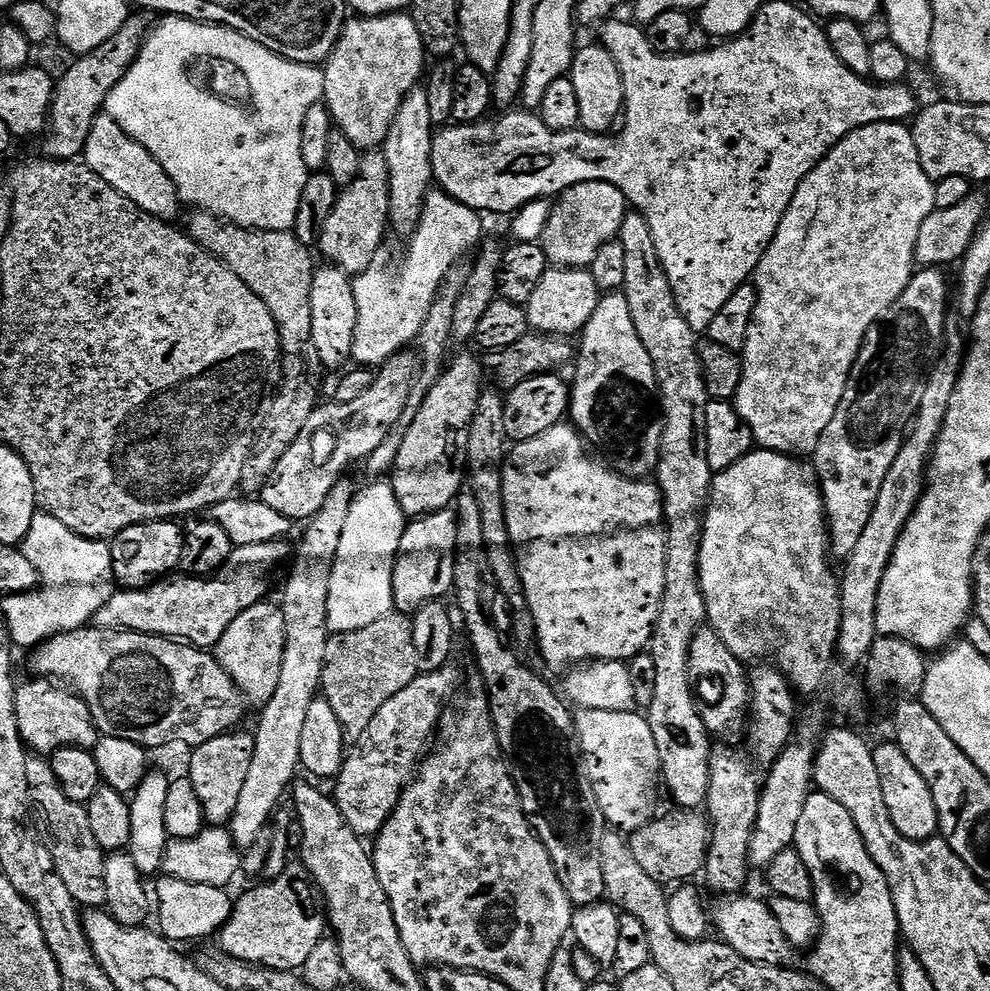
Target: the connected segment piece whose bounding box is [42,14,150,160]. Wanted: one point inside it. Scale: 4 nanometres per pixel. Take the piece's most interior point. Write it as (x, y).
(80, 97)

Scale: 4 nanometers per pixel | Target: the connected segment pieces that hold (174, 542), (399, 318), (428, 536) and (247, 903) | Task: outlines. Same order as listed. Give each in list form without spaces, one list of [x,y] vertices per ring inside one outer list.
[[[175,519],[151,520],[130,526],[114,537],[110,544],[112,575],[121,589],[146,588],[179,569],[185,529],[176,524],[179,523]]]
[[[439,190],[429,191],[420,223],[411,233],[412,241],[404,252],[400,268],[387,264],[384,258],[377,258],[366,271],[353,279],[354,302],[358,302],[358,326],[354,330],[352,360],[360,363],[357,365],[382,365],[415,341],[445,278],[476,243],[481,243],[484,220],[485,217],[475,208],[458,202],[453,196]]]
[[[452,510],[435,512],[429,516],[413,519],[405,527],[402,542],[396,551],[394,570],[392,571],[392,602],[401,613],[415,614],[424,604],[443,601],[444,595],[452,592],[454,562],[456,561],[456,513]]]
[[[289,863],[288,868],[277,880],[260,882],[257,888],[248,888],[239,897],[235,897],[230,918],[218,933],[219,951],[230,954],[247,964],[256,964],[259,968],[273,968],[283,972],[299,973],[314,946],[318,946],[326,936],[329,927],[326,909],[321,892],[312,875],[303,863]]]

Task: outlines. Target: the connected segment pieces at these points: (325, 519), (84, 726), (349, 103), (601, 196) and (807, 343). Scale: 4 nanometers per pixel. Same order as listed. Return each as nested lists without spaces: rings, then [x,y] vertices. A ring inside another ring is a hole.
[[[342,478],[334,486],[334,490],[330,490],[330,494],[326,498],[326,502],[322,502],[322,510],[318,510],[318,514],[313,516],[311,520],[307,521],[306,527],[308,528],[304,532],[304,545],[300,550],[295,551],[294,560],[296,556],[296,562],[292,568],[292,574],[288,578],[288,582],[284,586],[284,601],[282,601],[282,607],[284,610],[284,621],[286,622],[286,628],[288,630],[288,641],[286,642],[286,650],[284,651],[284,662],[282,664],[282,678],[278,682],[278,690],[268,699],[267,704],[263,705],[262,711],[264,712],[260,716],[260,725],[254,728],[254,735],[256,741],[254,742],[254,759],[250,761],[250,771],[246,778],[245,785],[242,786],[242,795],[238,798],[238,810],[234,810],[234,818],[230,825],[230,831],[237,849],[245,850],[258,838],[258,834],[262,832],[264,828],[269,827],[270,821],[273,819],[274,813],[277,808],[281,807],[283,798],[285,799],[286,793],[293,787],[294,781],[297,779],[296,771],[301,771],[302,765],[300,762],[300,751],[302,750],[302,726],[306,723],[306,714],[310,710],[310,702],[314,702],[318,698],[318,693],[321,691],[321,684],[323,682],[323,668],[326,662],[326,650],[328,637],[330,635],[328,631],[328,599],[330,598],[330,578],[332,577],[332,571],[336,565],[336,555],[338,554],[338,542],[342,542],[342,529],[346,526],[346,517],[350,514],[350,506],[352,505],[352,498],[354,495],[354,487],[348,481],[348,478]]]
[[[31,678],[19,685],[16,689],[16,717],[18,718],[18,730],[25,745],[33,753],[51,754],[60,748],[86,748],[93,749],[99,742],[102,733],[96,729],[96,722],[92,717],[88,703],[80,697],[80,693],[63,683],[52,678]]]
[[[391,12],[385,16],[356,16],[344,25],[344,33],[328,55],[324,69],[324,98],[333,125],[361,150],[376,150],[390,134],[390,126],[402,102],[421,83],[426,72],[426,53],[422,34],[414,26],[414,18],[407,12]]]
[[[582,182],[575,184],[555,197],[552,213],[546,222],[546,230],[542,237],[544,253],[549,265],[558,268],[588,268],[594,262],[594,254],[606,246],[606,242],[617,239],[624,217],[628,215],[630,205],[628,199],[610,182]]]
[[[907,123],[871,124],[862,126],[842,142],[832,147],[824,157],[802,178],[774,238],[764,251],[764,257],[760,259],[760,265],[754,273],[756,285],[756,305],[754,306],[754,318],[748,331],[748,343],[742,349],[744,362],[744,377],[738,386],[738,394],[734,403],[738,414],[750,426],[752,439],[761,449],[769,452],[782,452],[793,458],[804,458],[804,455],[815,453],[820,444],[822,434],[826,426],[834,418],[838,406],[842,402],[842,394],[846,394],[848,379],[852,377],[852,367],[858,358],[861,346],[864,345],[866,334],[891,308],[892,303],[906,290],[906,286],[912,281],[916,263],[916,247],[918,246],[918,234],[922,231],[922,222],[930,218],[930,214],[936,211],[936,186],[928,177],[926,170],[922,170],[922,162],[918,158],[918,146],[914,146],[912,129]]]

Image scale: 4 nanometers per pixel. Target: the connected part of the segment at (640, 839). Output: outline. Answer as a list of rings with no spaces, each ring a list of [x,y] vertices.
[[[675,810],[669,816],[657,815],[646,826],[631,833],[628,845],[638,858],[638,866],[658,883],[676,886],[691,881],[705,871],[708,848],[712,845],[712,826],[707,815],[700,810]]]

